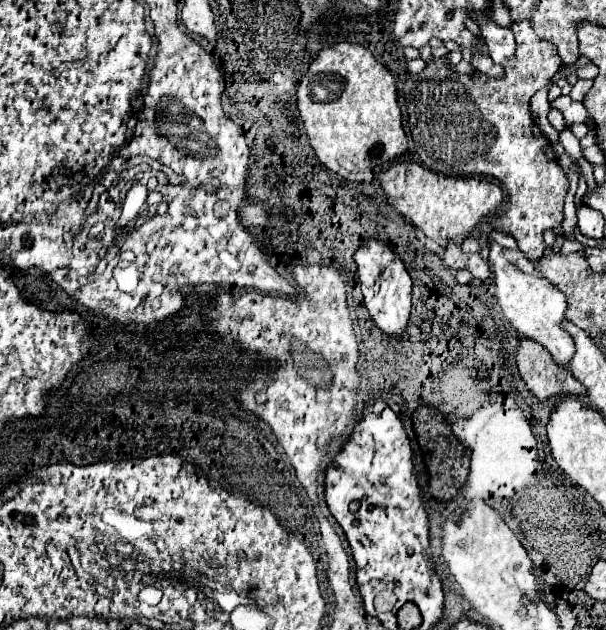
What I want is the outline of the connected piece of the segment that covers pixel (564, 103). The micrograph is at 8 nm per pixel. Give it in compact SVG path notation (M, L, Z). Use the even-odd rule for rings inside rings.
M560 95L556 101L550 103L550 107L558 109L564 115L566 125L586 123L586 119L588 119L588 111L584 109L584 105L580 101L572 101L568 95Z

